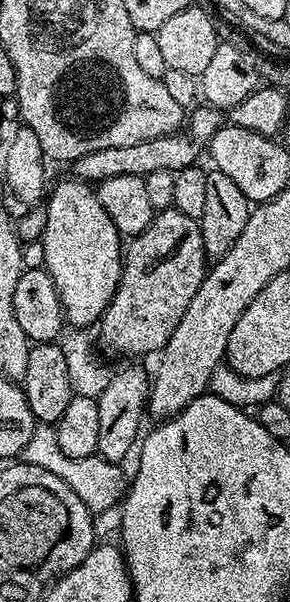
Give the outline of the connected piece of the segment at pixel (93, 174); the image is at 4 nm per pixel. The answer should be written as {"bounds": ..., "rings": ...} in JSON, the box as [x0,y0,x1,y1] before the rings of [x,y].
{"bounds":[71,104,222,184],"rings":[[[201,104],[188,115],[183,126],[183,132],[165,134],[155,140],[143,140],[143,144],[127,144],[127,148],[101,148],[72,163],[71,170],[74,170],[75,173],[73,174],[80,181],[90,184],[111,180],[111,176],[139,176],[144,178],[151,172],[167,172],[168,170],[176,172],[194,165],[200,154],[202,157],[211,136],[215,136],[215,132],[222,124],[222,111],[215,109],[214,106]]]}

